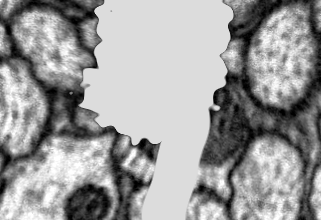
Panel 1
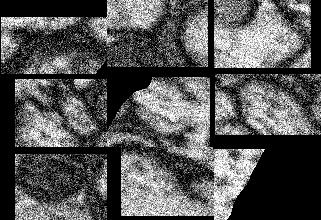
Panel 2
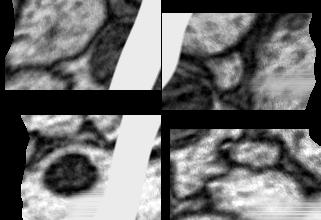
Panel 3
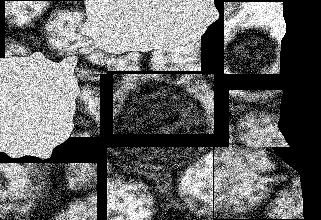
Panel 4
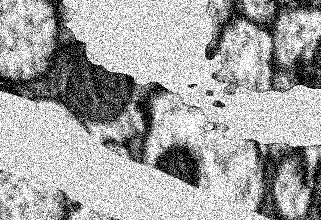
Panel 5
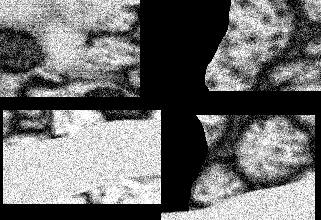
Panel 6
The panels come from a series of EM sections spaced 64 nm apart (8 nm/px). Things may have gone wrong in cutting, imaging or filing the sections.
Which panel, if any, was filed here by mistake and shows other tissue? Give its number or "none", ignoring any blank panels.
none

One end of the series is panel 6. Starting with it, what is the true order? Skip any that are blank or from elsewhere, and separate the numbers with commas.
6, 5, 4, 3, 2, 1

